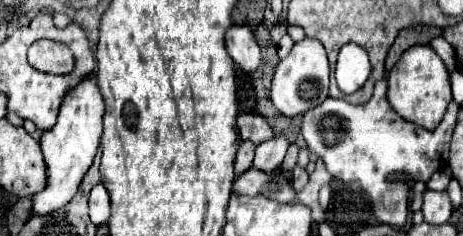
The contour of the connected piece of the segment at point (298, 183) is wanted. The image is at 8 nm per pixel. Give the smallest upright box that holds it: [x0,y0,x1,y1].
[291,167,309,193]

